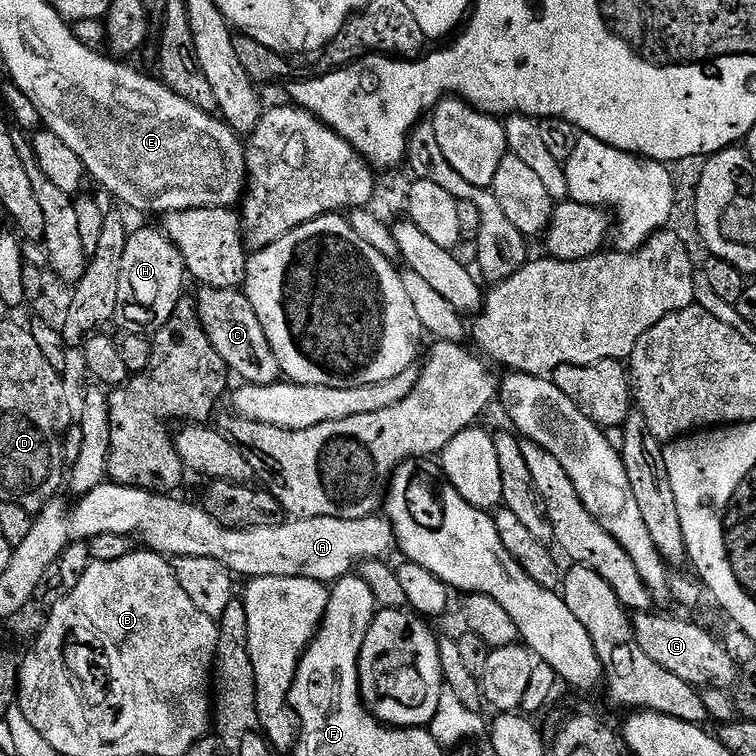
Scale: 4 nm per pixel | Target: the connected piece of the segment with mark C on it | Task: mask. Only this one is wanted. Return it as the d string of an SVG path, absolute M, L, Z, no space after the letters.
M206 288L199 289L198 298L195 297L194 307L196 315L200 317L200 324L206 330L214 350L226 362L229 373L236 372L245 384L266 386L277 383L282 373L280 363L258 322L258 314L254 314L254 306L250 306L247 296L239 289Z

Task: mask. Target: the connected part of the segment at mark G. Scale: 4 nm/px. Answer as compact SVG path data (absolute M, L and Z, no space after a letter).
M653 611L638 612L631 617L632 629L636 635L638 646L642 646L642 654L646 654L662 670L670 670L670 674L678 674L682 682L691 684L697 690L706 688L718 688L721 690L732 690L738 684L738 664L732 661L732 656L707 632L704 628L699 628L696 624L691 624L688 620L675 620L674 617L654 616Z

